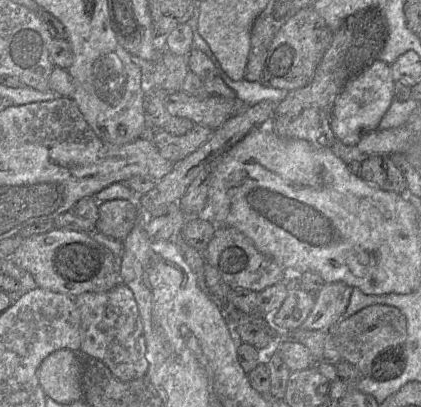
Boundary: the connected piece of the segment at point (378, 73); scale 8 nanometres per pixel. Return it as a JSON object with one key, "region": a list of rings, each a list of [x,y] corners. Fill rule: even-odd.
{"region":[[[376,60],[345,85],[331,112],[330,125],[337,141],[355,146],[365,134],[378,129],[394,100],[394,83],[391,67],[382,60]]]}

